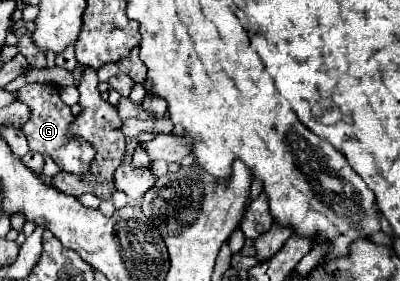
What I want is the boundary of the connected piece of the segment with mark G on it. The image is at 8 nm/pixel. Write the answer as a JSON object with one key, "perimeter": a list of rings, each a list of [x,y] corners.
{"perimeter":[[[26,84],[18,90],[18,94],[20,94],[18,100],[30,106],[32,110],[32,116],[26,124],[28,128],[24,126],[24,134],[28,138],[30,148],[40,154],[48,154],[64,172],[74,174],[74,176],[84,176],[92,166],[96,150],[94,146],[90,146],[90,142],[84,142],[84,138],[70,132],[72,120],[76,118],[70,112],[70,106],[60,100],[58,88],[52,84]]]}

